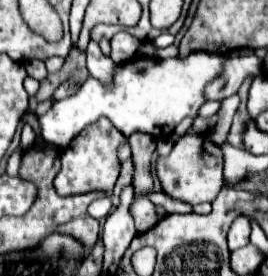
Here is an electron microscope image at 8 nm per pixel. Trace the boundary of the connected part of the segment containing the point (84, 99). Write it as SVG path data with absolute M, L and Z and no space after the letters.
M192 53L186 59L156 59L156 57L136 57L124 65L114 67L112 83L102 83L88 77L80 91L64 101L52 103L48 113L38 121L42 127L42 137L64 149L68 143L98 117L108 117L112 125L126 137L134 133L152 135L154 139L170 137L176 125L190 117L196 119L200 107L206 103L206 85L216 79L224 69L224 57L212 53Z

